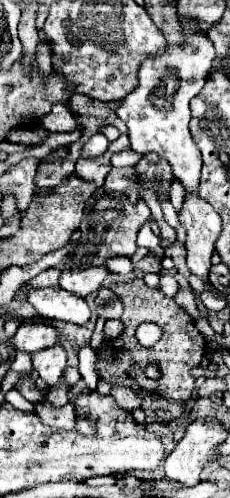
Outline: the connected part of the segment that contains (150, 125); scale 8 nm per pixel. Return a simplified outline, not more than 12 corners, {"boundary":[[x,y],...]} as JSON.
{"boundary":[[204,32],[140,66],[116,116],[138,154],[164,156],[186,194],[202,158],[190,98],[214,68]]}

